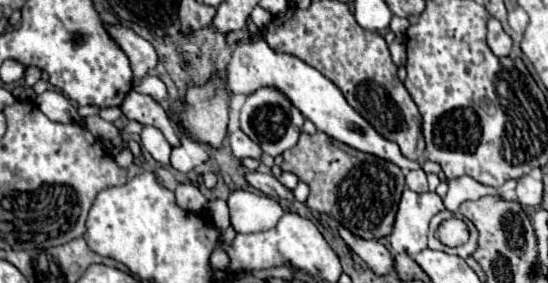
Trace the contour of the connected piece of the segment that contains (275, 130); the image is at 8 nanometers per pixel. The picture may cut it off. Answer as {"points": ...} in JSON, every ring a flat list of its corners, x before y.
{"points":[[261,87,259,91,251,93,241,109,241,129,253,141,257,141,257,145,263,149,263,153,269,153,273,157,281,155,283,151,291,149,297,143,303,121,305,121,305,117,289,103,289,99,285,95,281,95,273,87]]}

